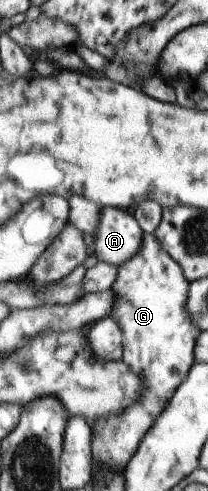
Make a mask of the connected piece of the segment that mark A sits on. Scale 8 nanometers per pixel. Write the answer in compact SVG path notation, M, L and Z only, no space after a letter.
M104 207L99 209L98 224L88 240L96 262L118 268L139 249L142 231L131 210Z

